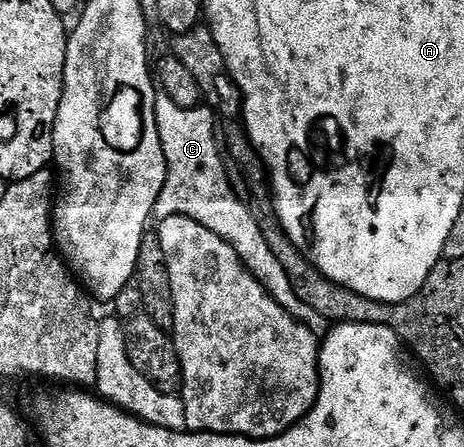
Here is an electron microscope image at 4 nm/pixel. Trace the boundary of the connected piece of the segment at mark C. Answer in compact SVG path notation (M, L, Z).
M164 95L157 98L157 126L159 139L163 143L165 156L165 182L163 191L159 191L157 202L153 208L152 220L160 223L172 217L190 217L195 223L203 223L207 231L215 231L219 239L223 239L239 255L239 259L253 272L255 279L264 285L268 293L287 310L296 321L302 321L308 329L321 335L326 332L327 322L319 311L307 307L299 295L295 295L295 287L291 287L291 279L283 272L283 266L271 247L267 247L267 239L263 239L263 231L259 231L259 223L255 223L255 215L247 211L247 203L239 199L229 181L229 170L223 156L219 140L219 125L212 108L198 107L184 109Z

